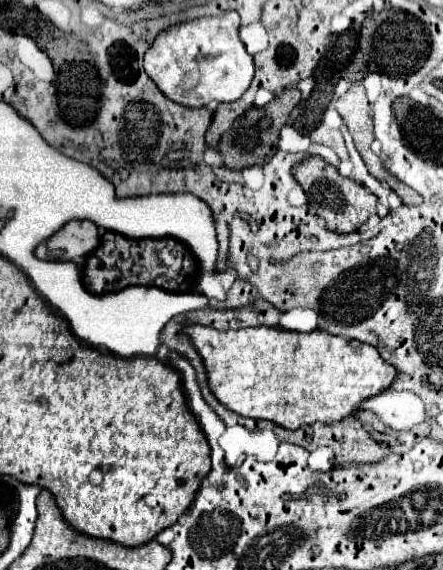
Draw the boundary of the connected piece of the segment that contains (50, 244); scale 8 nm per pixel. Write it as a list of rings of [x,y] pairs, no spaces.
[[[67,222],[57,234],[39,244],[35,250],[37,258],[43,260],[69,260],[83,264],[89,256],[87,252],[95,250],[99,244],[99,230],[93,222]]]

